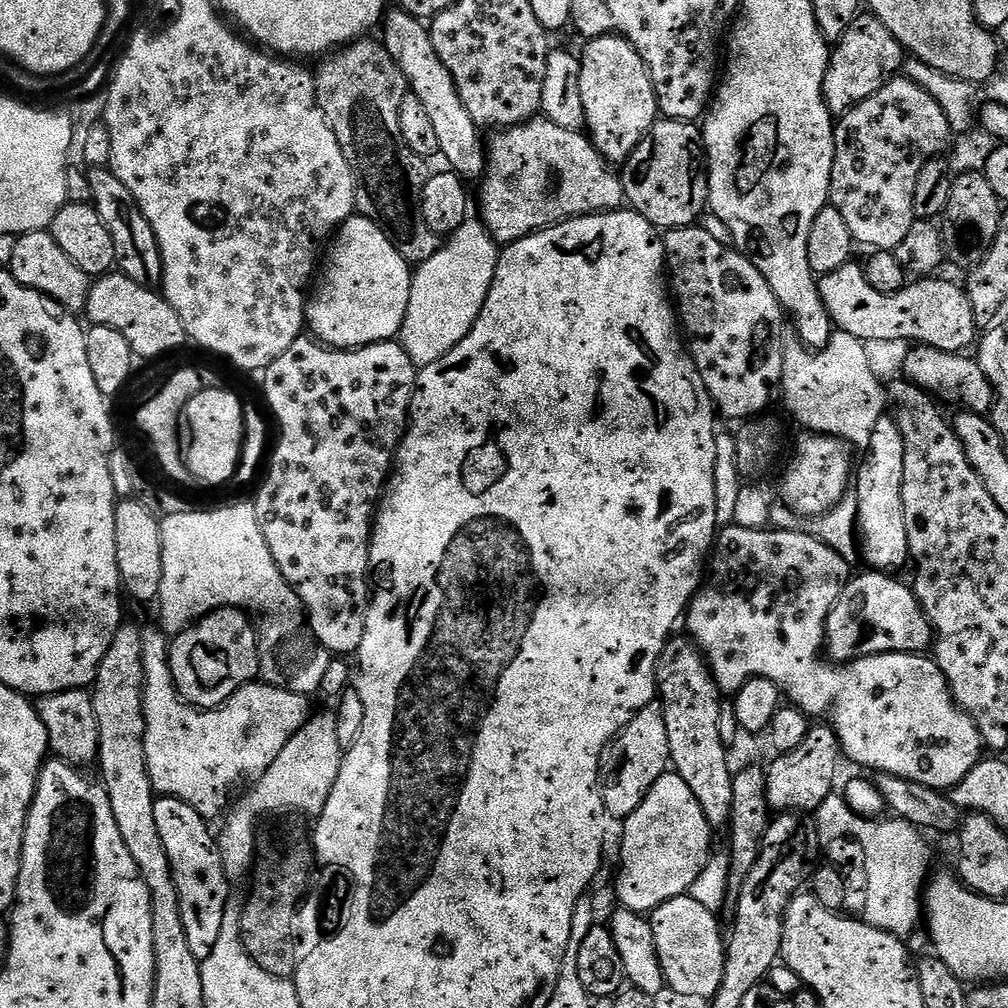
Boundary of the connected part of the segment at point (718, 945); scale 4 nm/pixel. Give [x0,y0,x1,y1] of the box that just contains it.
[650,894,726,998]

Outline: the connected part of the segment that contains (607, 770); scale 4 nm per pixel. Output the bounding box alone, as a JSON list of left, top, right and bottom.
[600,704,670,822]

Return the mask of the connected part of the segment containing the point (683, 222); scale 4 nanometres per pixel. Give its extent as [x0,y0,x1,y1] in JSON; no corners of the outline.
[622,119,708,230]

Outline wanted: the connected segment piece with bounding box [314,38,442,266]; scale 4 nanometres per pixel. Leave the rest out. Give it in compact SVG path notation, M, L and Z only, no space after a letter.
M361 38L353 40L325 55L314 68L316 81L316 101L323 110L328 125L334 130L334 138L338 138L338 146L342 146L342 154L346 154L346 162L352 171L356 183L356 212L370 218L387 236L390 242L402 254L402 258L410 266L418 266L440 249L442 237L420 217L418 207L418 179L416 167L422 164L421 157L415 156L402 142L402 130L398 126L398 114L402 106L402 98L409 95L410 89L402 70L390 58L379 39Z

